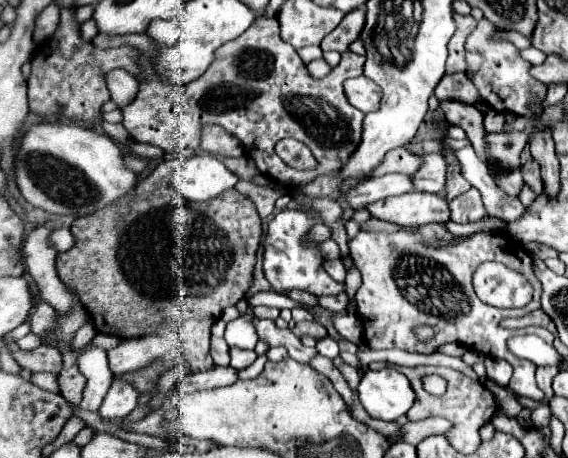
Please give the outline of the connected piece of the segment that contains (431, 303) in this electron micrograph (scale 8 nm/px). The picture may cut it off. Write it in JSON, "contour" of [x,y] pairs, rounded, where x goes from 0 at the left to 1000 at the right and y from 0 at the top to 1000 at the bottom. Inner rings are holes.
{"contour":[[[757,487],[739,496],[732,513],[715,504],[704,509],[644,509],[634,504],[623,522],[616,522],[616,548],[627,583],[637,596],[637,627],[627,635],[630,688],[644,718],[644,749],[651,762],[715,762],[725,771],[761,775],[782,749],[813,749],[849,775],[891,784],[903,801],[898,845],[926,862],[933,871],[958,871],[958,858],[944,841],[940,793],[915,784],[898,771],[894,740],[905,731],[951,731],[961,749],[972,749],[972,727],[958,714],[926,714],[926,718],[884,718],[880,697],[908,692],[908,675],[873,675],[849,662],[835,635],[831,600],[835,583],[852,570],[880,570],[905,592],[915,592],[933,622],[940,627],[940,653],[926,670],[951,670],[951,618],[937,596],[937,561],[926,552],[919,531],[891,509],[838,509],[824,522],[813,522],[799,539],[761,544],[739,535],[743,522],[796,522],[796,513],[778,496],[778,487]],[[757,710],[764,718],[764,736],[754,745],[739,745],[729,727],[732,714]]]}

